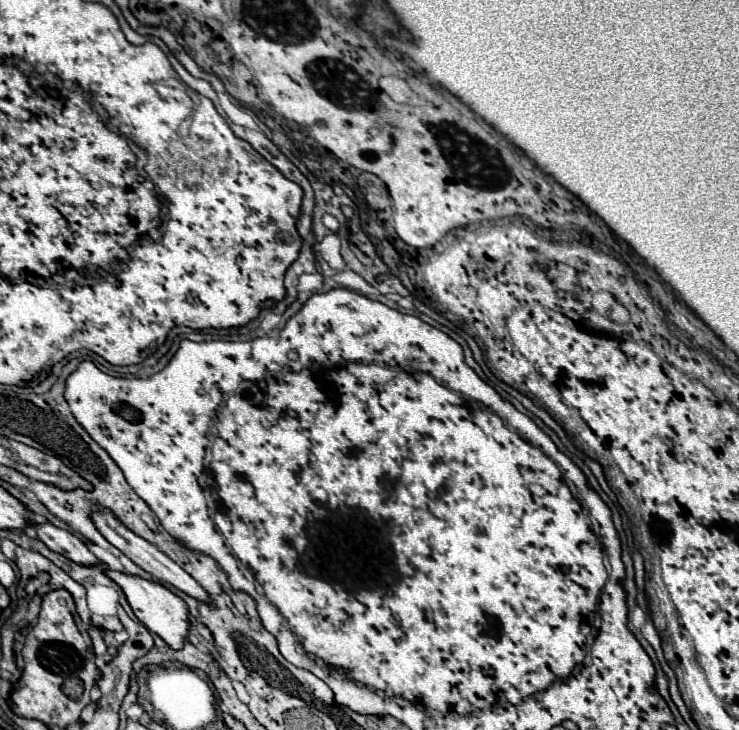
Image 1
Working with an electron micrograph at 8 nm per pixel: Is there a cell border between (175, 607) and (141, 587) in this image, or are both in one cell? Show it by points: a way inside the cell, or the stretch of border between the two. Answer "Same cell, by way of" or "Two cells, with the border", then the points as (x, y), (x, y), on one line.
Same cell, by way of (154, 602)

